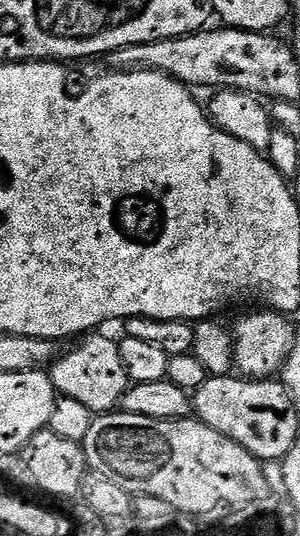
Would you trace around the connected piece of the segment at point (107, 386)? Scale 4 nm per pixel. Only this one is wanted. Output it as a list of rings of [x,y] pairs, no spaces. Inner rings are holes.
[[[86,335],[77,342],[75,349],[67,348],[50,366],[48,372],[55,390],[68,399],[84,403],[95,415],[117,410],[132,384],[128,371],[124,371],[124,359],[120,359],[118,341],[110,337]]]

